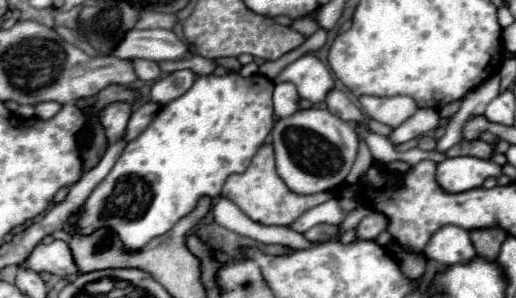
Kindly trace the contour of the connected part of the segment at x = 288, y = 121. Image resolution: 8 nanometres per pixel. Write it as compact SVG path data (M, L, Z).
M300 109L290 117L282 117L272 127L272 145L276 153L276 171L290 191L298 195L314 195L340 187L348 177L358 151L358 137L352 123L334 117L328 109Z

